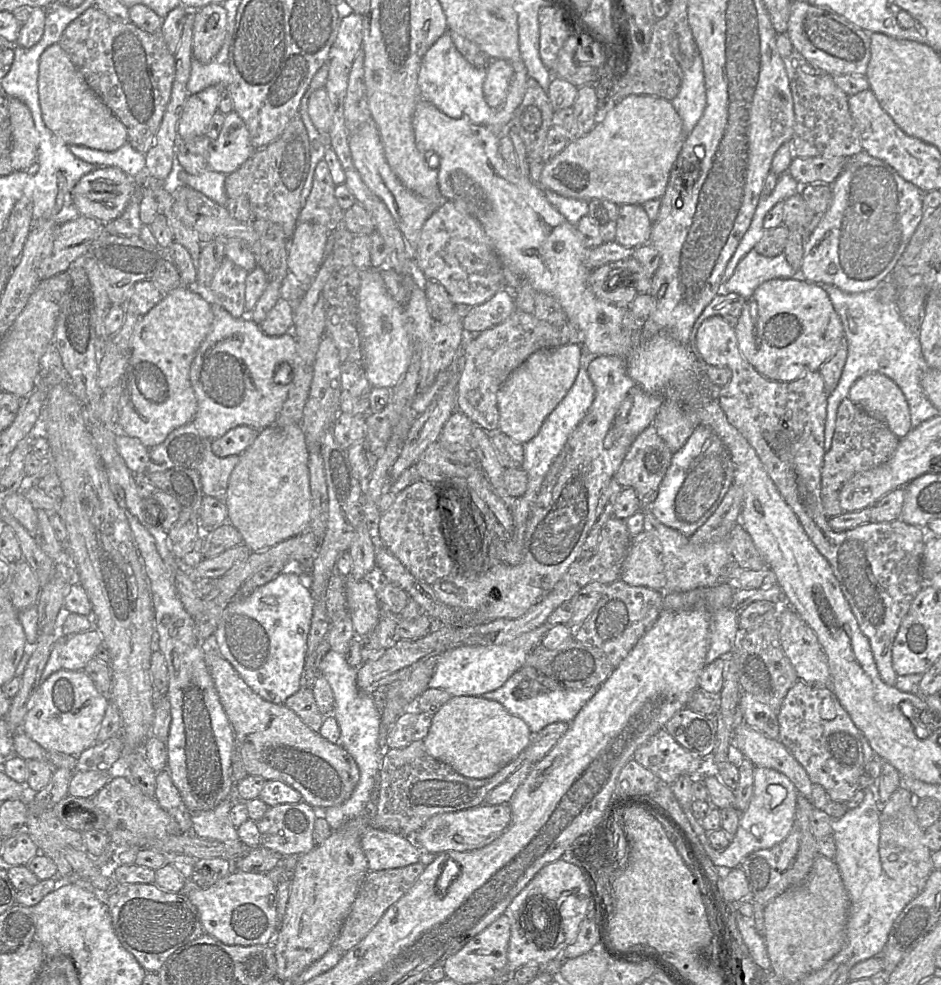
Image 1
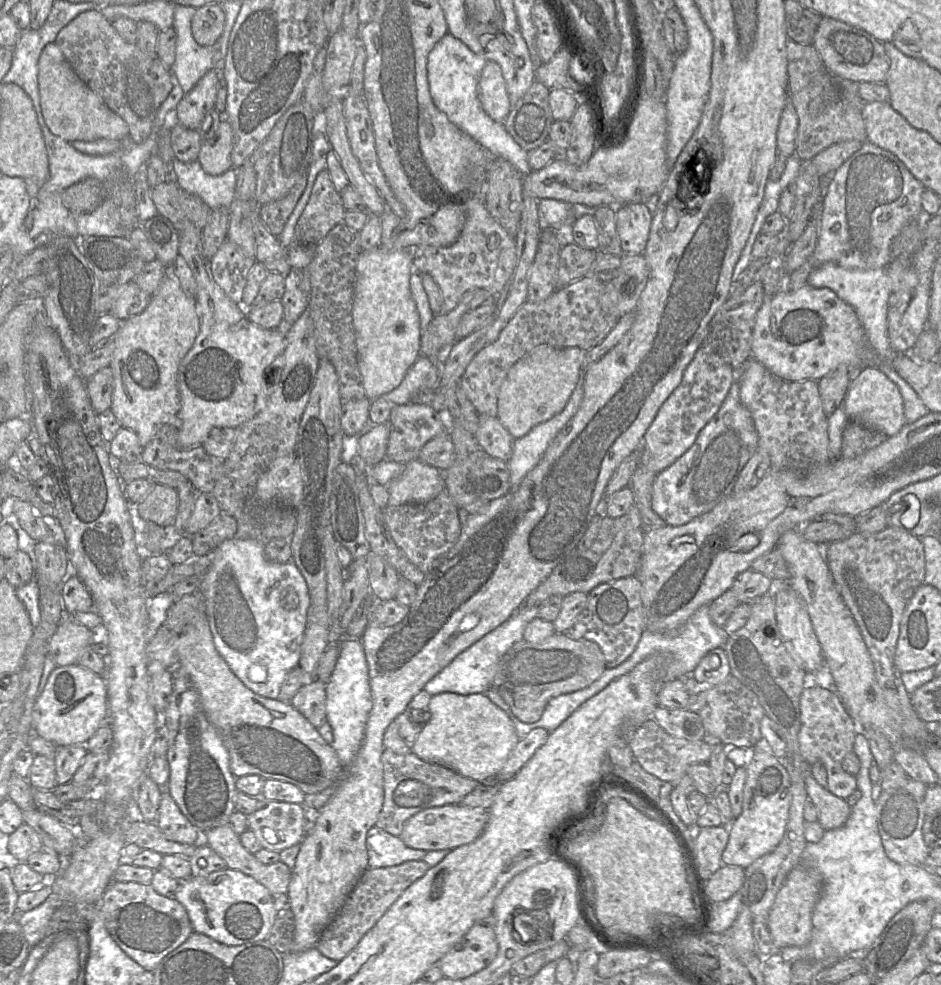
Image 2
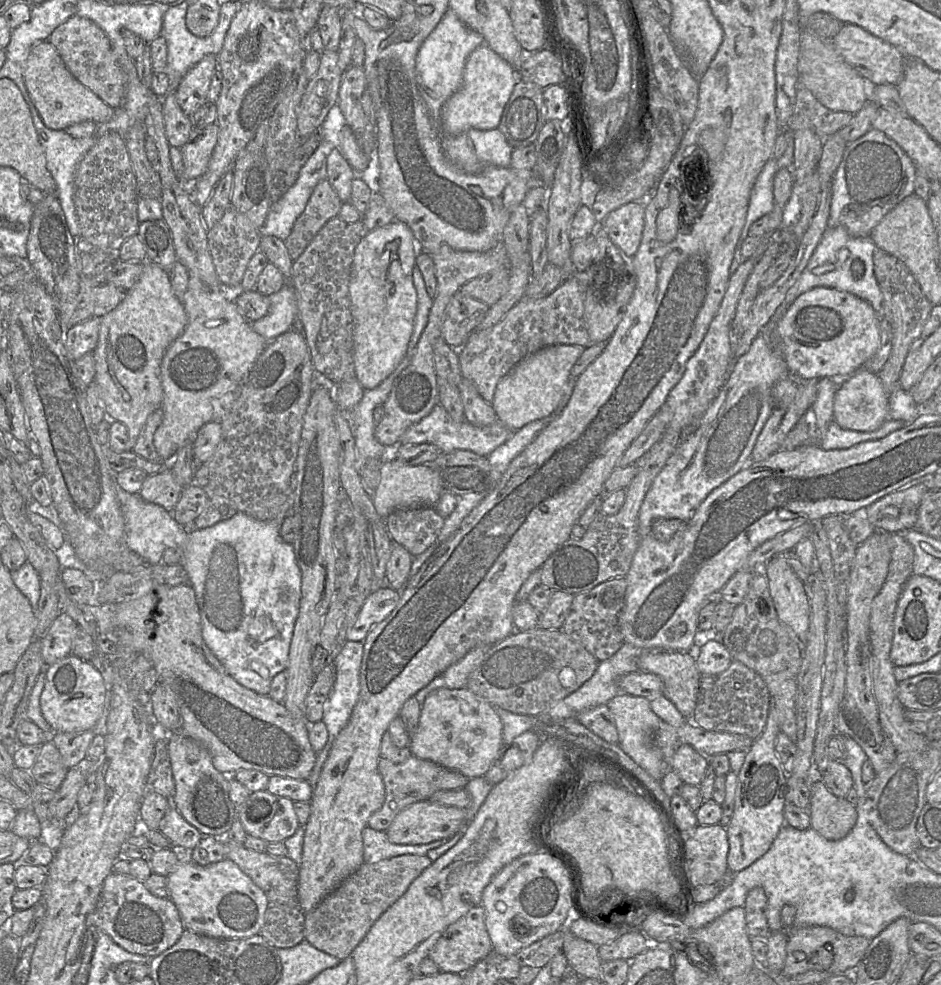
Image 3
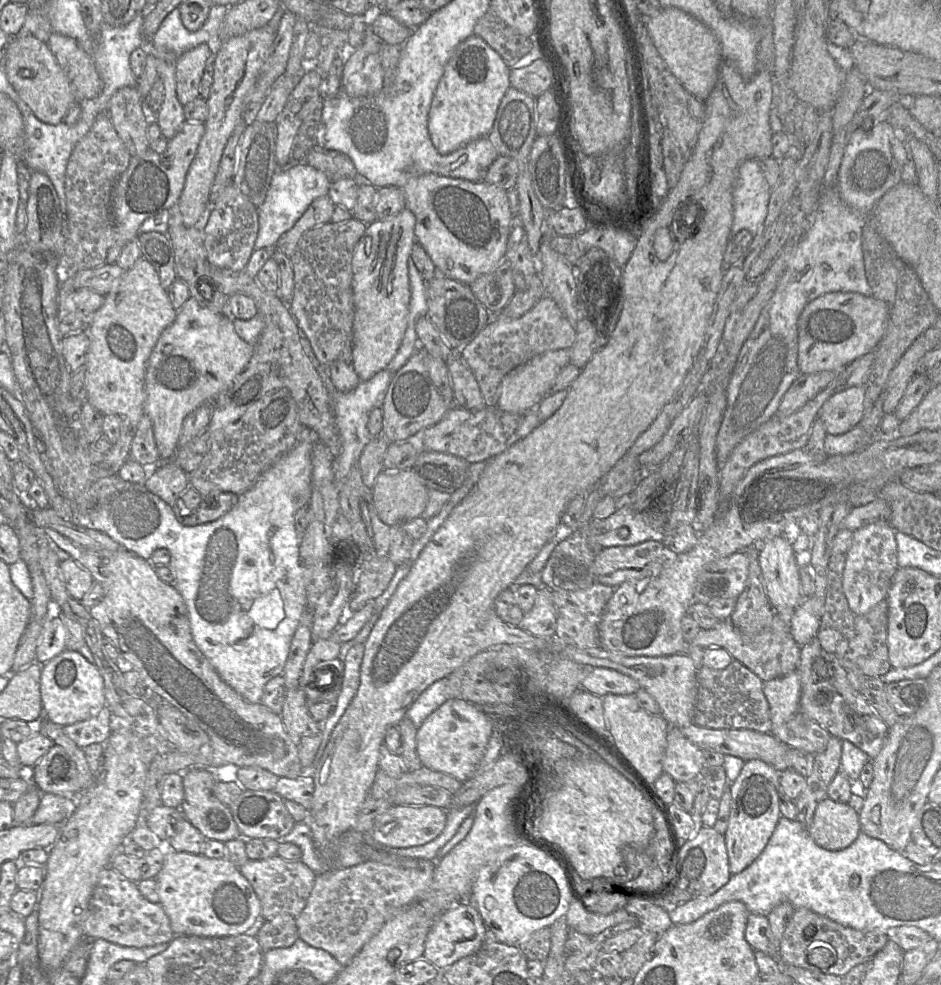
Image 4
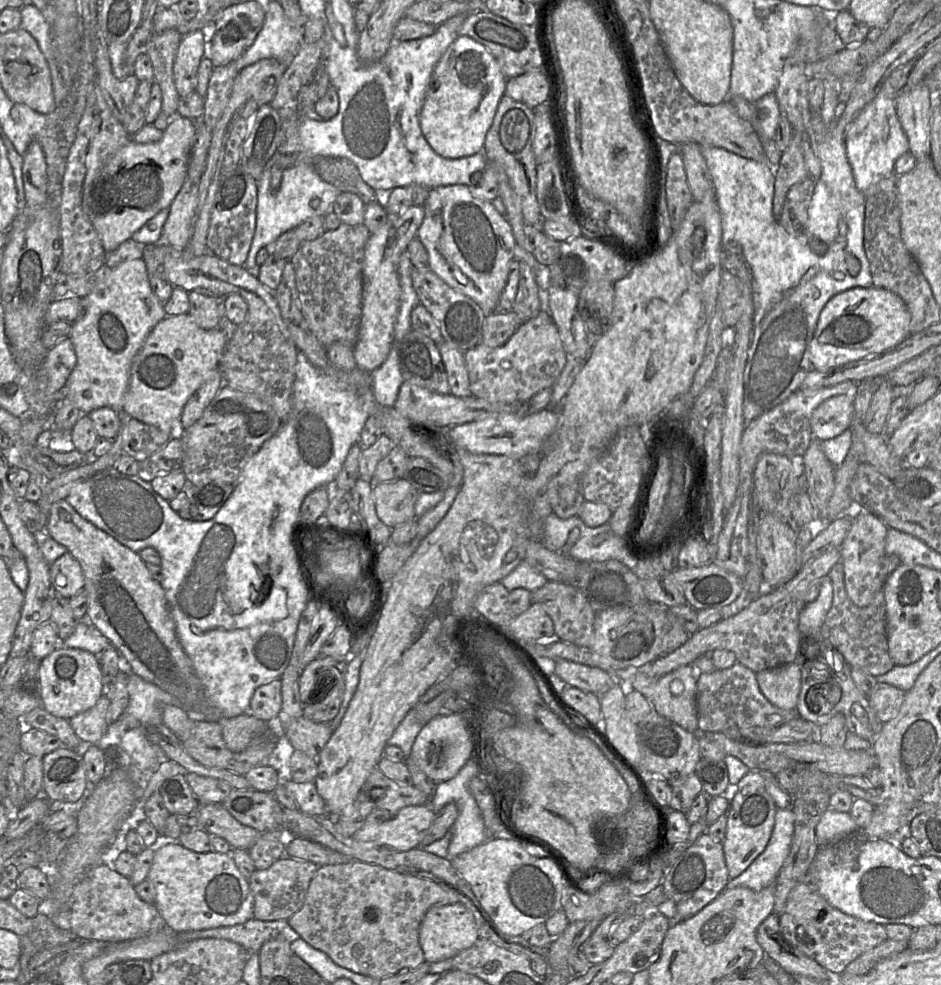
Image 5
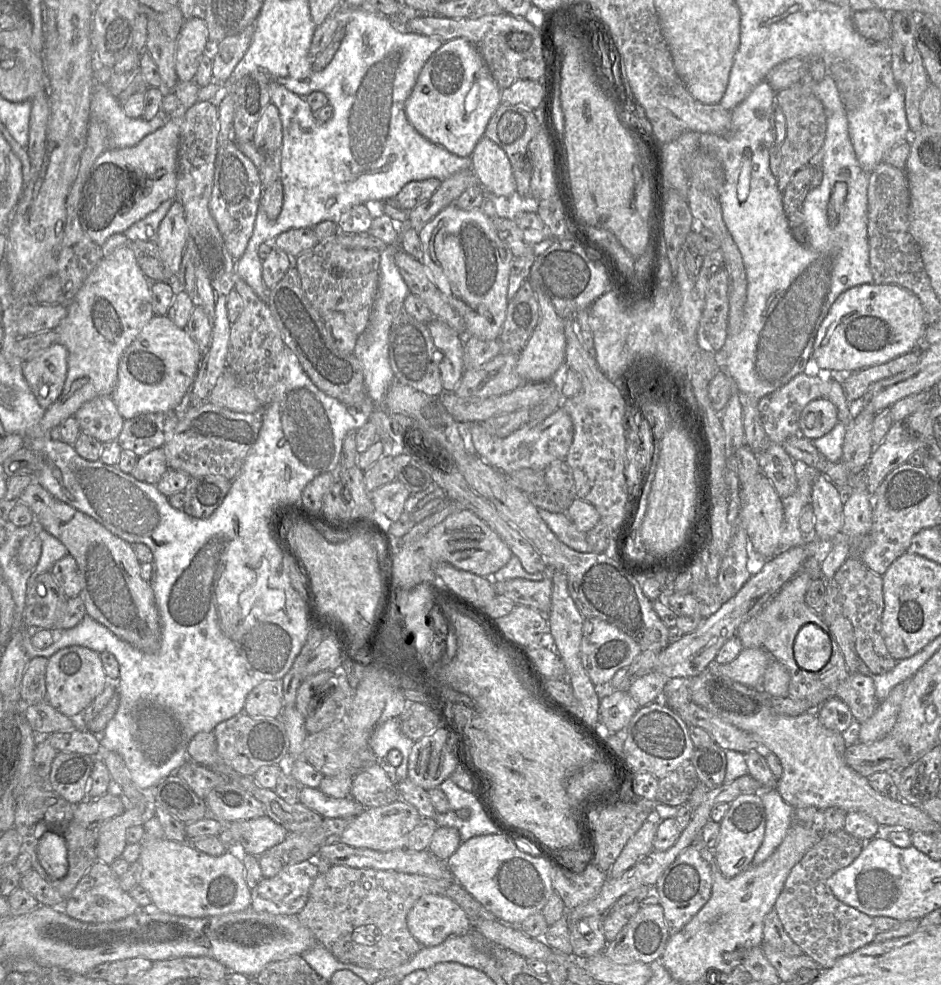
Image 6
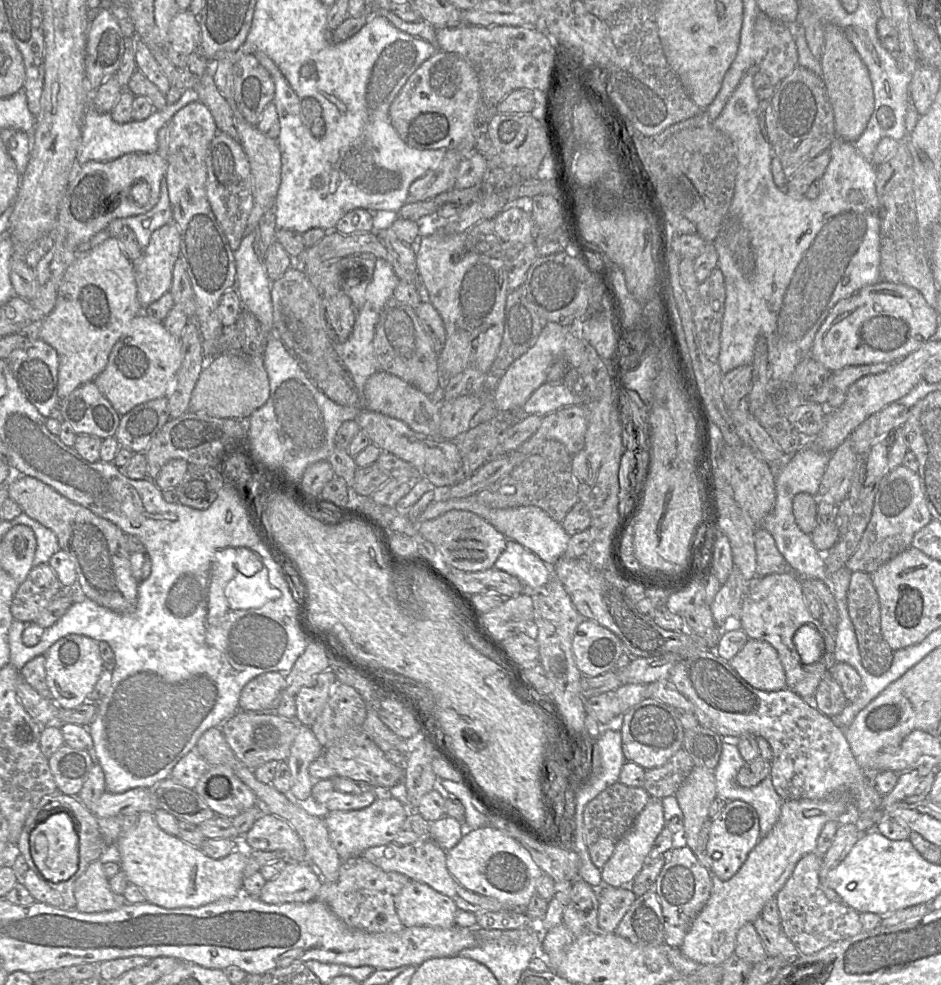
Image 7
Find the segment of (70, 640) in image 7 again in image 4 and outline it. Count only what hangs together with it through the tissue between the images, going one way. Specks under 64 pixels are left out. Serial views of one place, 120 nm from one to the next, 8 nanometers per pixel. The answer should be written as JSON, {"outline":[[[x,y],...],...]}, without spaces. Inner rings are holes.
{"outline":[[[65,649],[42,665],[40,693],[46,718],[60,726],[87,720],[105,706],[103,678],[96,665],[91,664],[79,651]]]}

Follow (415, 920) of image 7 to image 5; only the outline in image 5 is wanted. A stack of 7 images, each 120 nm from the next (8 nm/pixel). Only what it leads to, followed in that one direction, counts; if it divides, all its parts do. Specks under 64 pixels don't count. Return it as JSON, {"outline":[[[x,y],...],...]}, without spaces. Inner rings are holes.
{"outline":[[[453,903],[430,908],[419,929],[419,943],[428,963],[454,958],[470,948],[480,938],[472,912],[462,903]]]}

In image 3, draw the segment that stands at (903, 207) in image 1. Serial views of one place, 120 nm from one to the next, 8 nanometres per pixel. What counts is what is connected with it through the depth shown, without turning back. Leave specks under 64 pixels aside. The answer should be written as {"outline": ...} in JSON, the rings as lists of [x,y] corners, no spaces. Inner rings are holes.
{"outline":[[[870,128],[859,139],[846,144],[842,161],[832,180],[832,200],[828,227],[844,226],[856,237],[870,237],[873,228],[904,198],[915,193],[917,167],[907,153],[880,130]]]}

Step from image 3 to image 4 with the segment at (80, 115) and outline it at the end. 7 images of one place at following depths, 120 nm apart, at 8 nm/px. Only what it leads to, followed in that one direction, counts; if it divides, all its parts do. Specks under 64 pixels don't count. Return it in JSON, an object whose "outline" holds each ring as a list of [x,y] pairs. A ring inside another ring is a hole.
{"outline":[[[32,35],[10,37],[2,52],[2,59],[9,83],[35,116],[47,124],[55,125],[62,122],[77,98],[48,43]]]}

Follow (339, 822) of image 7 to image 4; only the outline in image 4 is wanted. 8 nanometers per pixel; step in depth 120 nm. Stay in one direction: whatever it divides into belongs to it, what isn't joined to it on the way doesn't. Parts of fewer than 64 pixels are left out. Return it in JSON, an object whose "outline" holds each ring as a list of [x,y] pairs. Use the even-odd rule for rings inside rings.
{"outline":[[[393,805],[376,818],[372,838],[388,848],[424,845],[437,838],[447,822],[447,810],[435,806]]]}

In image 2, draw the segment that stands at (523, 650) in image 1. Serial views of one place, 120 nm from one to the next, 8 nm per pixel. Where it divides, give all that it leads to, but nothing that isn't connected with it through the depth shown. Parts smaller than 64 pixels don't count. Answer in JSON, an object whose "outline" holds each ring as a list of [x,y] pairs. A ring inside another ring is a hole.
{"outline":[[[522,604],[506,621],[454,658],[449,665],[425,684],[424,690],[431,696],[444,692],[460,695],[484,693],[491,686],[502,656],[515,643],[523,640],[525,627],[536,617],[538,617],[538,606]]]}

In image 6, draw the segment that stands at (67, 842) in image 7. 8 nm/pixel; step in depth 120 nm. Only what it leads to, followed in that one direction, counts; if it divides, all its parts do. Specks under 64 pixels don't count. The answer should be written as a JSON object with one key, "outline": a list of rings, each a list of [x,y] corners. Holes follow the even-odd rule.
{"outline":[[[47,831],[37,844],[37,856],[46,873],[54,879],[66,876],[68,872],[67,846],[57,832]]]}

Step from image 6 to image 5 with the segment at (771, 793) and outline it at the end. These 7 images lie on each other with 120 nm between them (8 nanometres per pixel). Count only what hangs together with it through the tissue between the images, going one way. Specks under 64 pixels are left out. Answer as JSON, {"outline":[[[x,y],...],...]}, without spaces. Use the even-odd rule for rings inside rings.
{"outline":[[[778,808],[774,827],[765,850],[738,877],[730,879],[726,888],[746,887],[753,891],[775,884],[790,852],[795,815],[792,808]]]}

